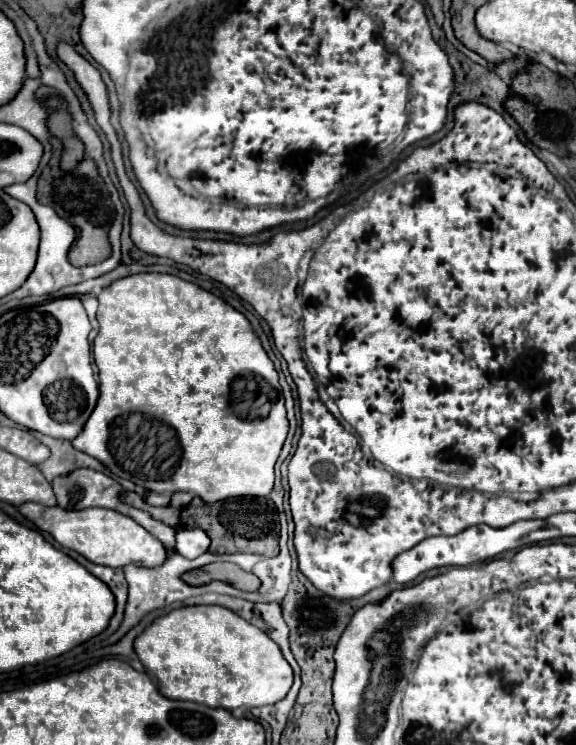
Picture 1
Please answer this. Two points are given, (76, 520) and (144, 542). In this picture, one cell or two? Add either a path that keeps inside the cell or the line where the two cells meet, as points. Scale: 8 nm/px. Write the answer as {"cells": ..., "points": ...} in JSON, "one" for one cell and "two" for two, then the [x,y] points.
{"cells":"one","points":[[144,545]]}

